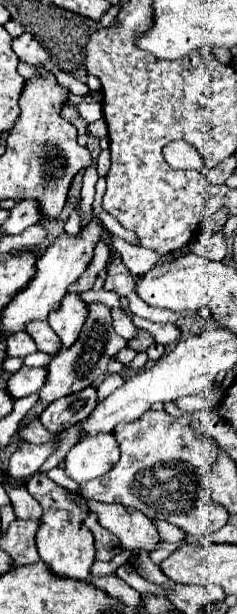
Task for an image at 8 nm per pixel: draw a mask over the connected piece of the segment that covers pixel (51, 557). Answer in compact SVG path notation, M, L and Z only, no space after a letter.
M42 473L32 475L30 481L26 483L26 487L28 487L30 495L40 503L40 507L44 511L42 525L40 525L40 529L36 533L36 547L38 547L38 553L40 553L42 561L58 577L88 581L90 579L90 567L94 563L94 537L82 525L82 521L88 515L86 501L80 495L56 485L54 481L50 481Z

